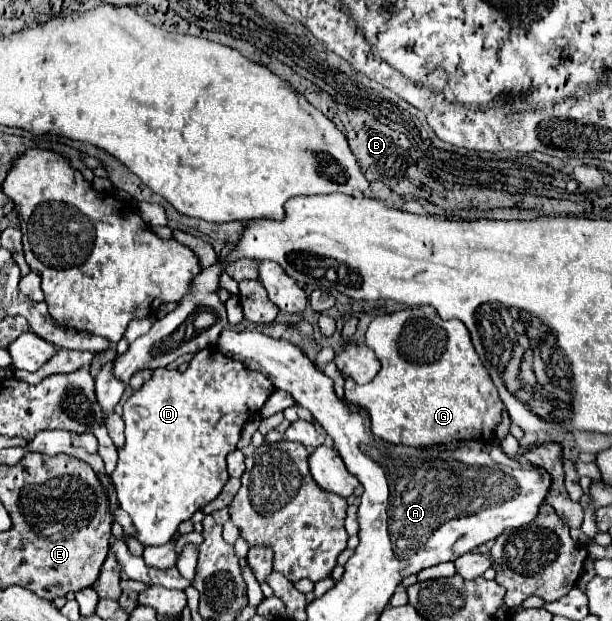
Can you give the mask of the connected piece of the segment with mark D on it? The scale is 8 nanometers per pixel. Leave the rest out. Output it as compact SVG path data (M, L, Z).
M214 347L198 351L184 373L156 369L152 379L146 381L140 391L134 391L124 403L122 417L126 423L126 443L118 449L118 467L110 477L116 485L120 507L132 517L136 541L144 547L168 543L176 535L180 523L188 521L202 505L220 495L230 477L226 471L226 455L236 449L242 427L252 415L252 409L260 411L272 391L274 385L262 373L224 357Z

